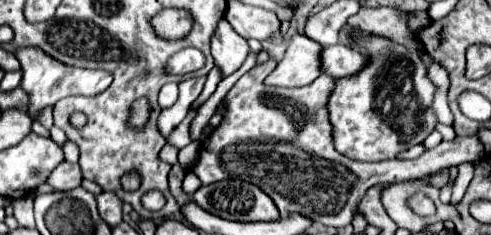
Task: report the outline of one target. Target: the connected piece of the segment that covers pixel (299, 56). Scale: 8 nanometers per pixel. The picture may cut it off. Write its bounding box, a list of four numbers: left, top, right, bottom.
[264,35,320,87]

